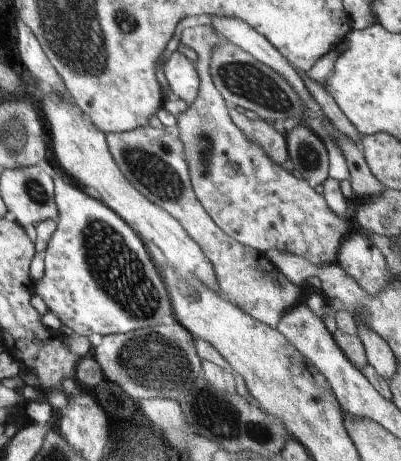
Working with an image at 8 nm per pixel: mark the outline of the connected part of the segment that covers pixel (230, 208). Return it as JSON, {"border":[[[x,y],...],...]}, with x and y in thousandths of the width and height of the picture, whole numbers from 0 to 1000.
{"border":[[[509,52],[459,61],[446,89],[489,115],[484,143],[496,169],[496,193],[484,221],[439,252],[469,386],[494,438],[554,503],[651,551],[683,542],[766,562],[788,579],[808,570],[833,573],[843,536],[875,505],[863,475],[828,460],[808,427],[788,419],[758,388],[741,388],[723,371],[708,371],[698,358],[681,356],[641,315],[621,310],[606,297],[603,284],[584,273],[569,252],[569,230],[531,184],[524,161],[526,113],[546,95],[546,87],[559,82],[529,54]]]}

